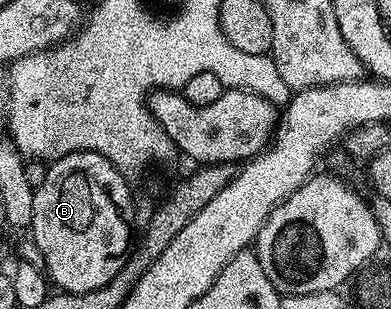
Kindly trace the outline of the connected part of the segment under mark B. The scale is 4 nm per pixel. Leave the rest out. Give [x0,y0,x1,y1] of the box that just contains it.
[30,153,134,293]

